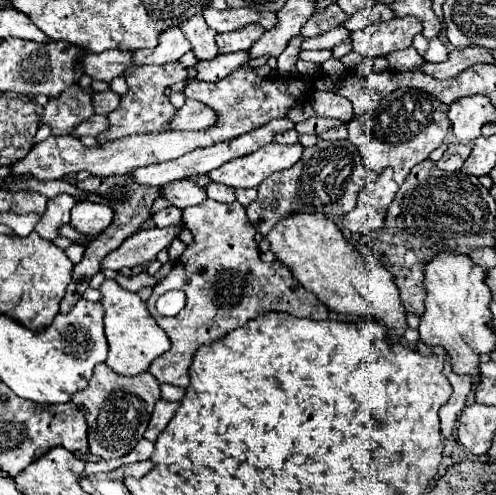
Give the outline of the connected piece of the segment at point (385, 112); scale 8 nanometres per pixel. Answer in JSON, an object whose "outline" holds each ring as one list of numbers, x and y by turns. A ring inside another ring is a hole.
{"outline":[[398,88,396,92,380,100,376,110,348,122,348,140,356,144,362,154,366,180,372,182,384,168,392,168,396,184,402,184,408,178,410,170,418,162,426,160,430,152,434,152,442,144,450,128,446,112,448,106,434,96,428,96,428,92,416,88]]}

